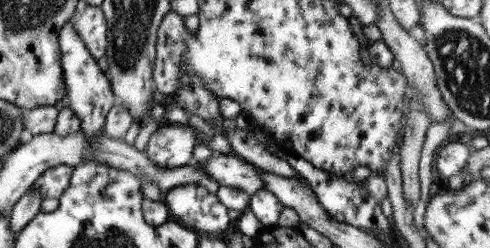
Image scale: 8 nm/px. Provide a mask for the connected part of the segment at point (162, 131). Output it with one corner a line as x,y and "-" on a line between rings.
189,123
159,127
144,150
149,158
166,169
176,169
194,162
193,151
199,145
198,130

